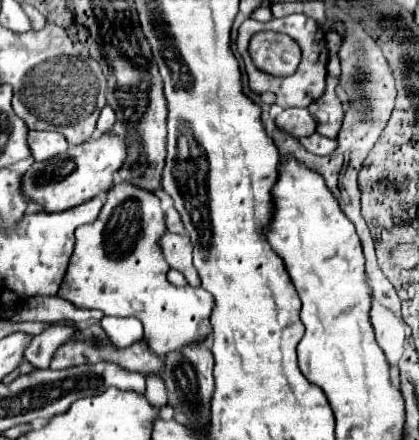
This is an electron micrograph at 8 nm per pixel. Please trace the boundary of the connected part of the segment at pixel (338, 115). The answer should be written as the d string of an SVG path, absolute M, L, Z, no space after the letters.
M328 77L324 95L318 101L314 101L314 105L308 107L308 111L318 121L318 129L316 131L320 135L324 135L324 137L330 137L330 139L338 137L340 127L342 127L342 119L344 119L344 109L342 109L340 99L336 97L334 87L336 87L336 79Z

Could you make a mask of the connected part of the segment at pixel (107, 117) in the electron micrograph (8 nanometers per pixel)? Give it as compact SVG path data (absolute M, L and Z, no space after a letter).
M106 105L104 109L102 109L102 113L100 113L100 119L98 119L96 124L96 133L98 135L102 135L102 133L108 133L112 127L114 127L114 121L116 121L116 117L114 117L114 111Z

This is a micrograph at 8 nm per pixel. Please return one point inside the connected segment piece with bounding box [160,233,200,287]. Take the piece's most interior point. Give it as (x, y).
(177, 249)

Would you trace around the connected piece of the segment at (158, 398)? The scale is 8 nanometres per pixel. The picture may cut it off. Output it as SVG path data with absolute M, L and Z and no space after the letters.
M146 375L146 392L145 396L150 404L161 408L168 402L168 396L165 390L163 379L157 375Z

